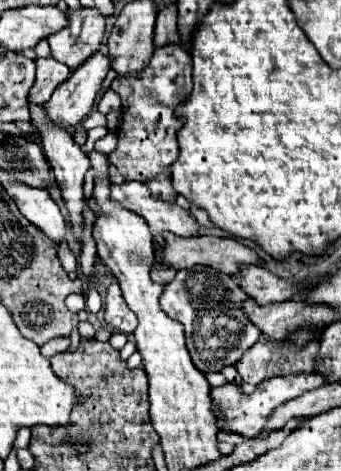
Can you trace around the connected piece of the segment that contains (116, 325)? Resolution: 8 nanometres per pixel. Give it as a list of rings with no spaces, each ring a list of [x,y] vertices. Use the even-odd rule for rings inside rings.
[[[112,284],[108,288],[104,316],[106,316],[106,324],[110,324],[110,328],[114,328],[114,330],[120,330],[122,334],[132,334],[138,326],[136,314],[132,314],[132,310],[128,310],[118,284]]]

